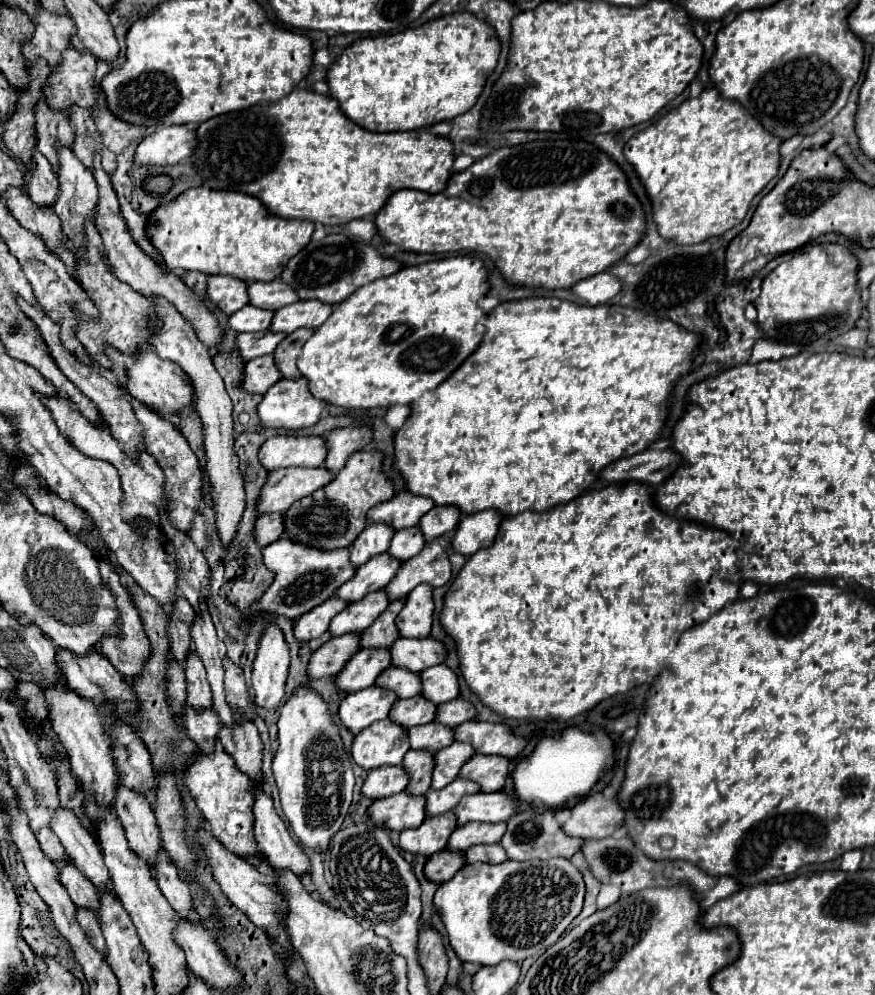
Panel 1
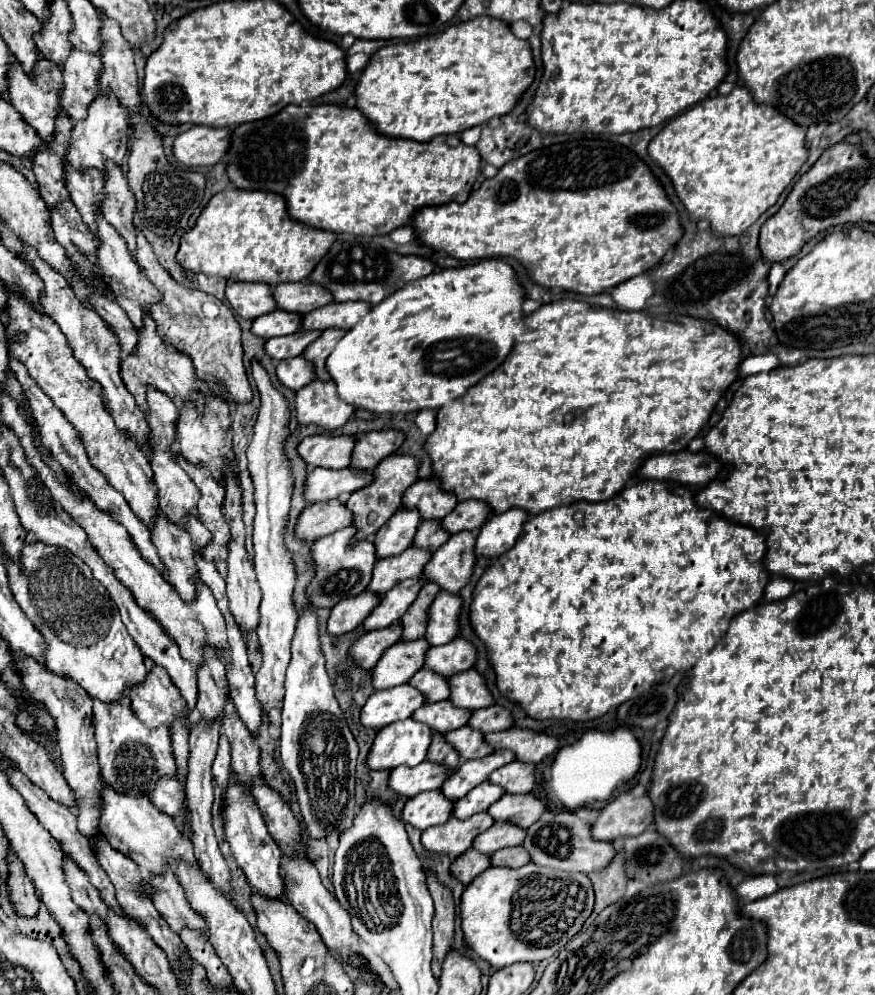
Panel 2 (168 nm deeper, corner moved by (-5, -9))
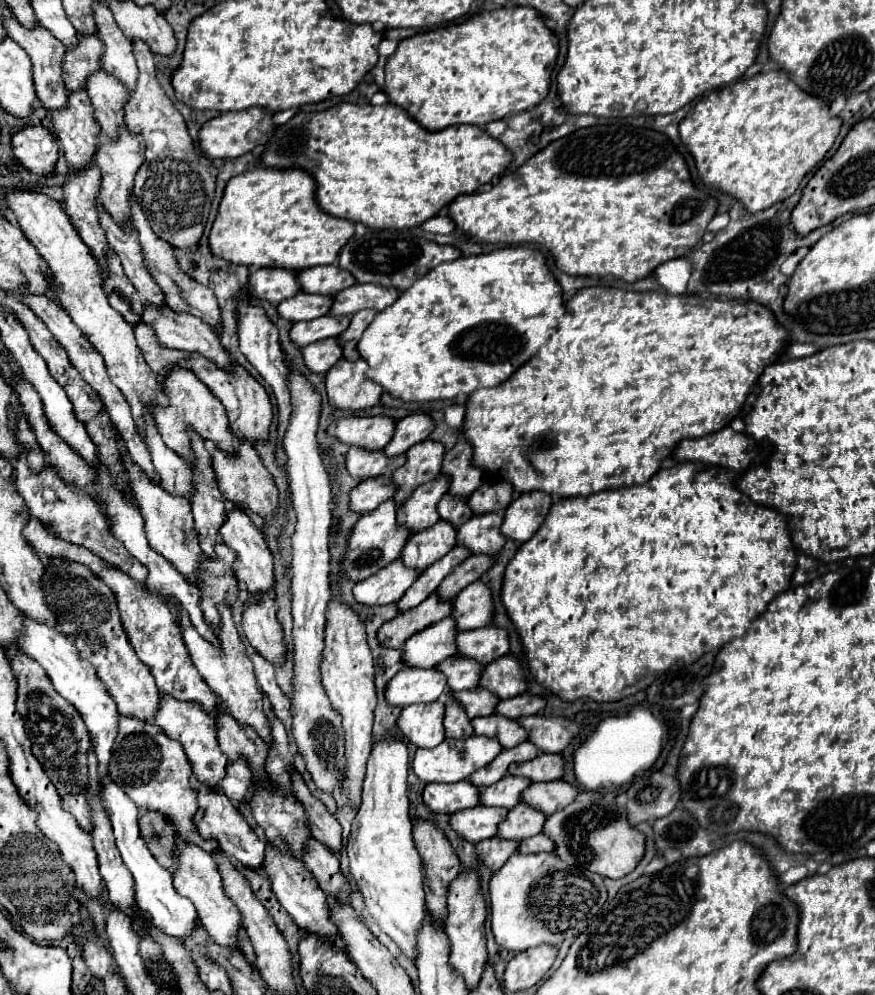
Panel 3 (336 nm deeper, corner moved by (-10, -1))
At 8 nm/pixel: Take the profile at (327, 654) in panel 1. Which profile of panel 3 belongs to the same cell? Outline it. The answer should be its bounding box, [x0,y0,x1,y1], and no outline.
[378,594,450,648]

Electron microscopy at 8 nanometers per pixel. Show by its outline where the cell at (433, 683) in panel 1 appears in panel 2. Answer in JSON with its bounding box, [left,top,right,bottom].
[451,668,495,708]

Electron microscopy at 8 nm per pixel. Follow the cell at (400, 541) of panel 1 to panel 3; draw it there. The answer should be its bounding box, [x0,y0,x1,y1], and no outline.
[438,494,472,528]

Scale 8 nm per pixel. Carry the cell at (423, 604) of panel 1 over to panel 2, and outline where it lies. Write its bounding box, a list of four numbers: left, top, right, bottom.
[425,592,463,646]

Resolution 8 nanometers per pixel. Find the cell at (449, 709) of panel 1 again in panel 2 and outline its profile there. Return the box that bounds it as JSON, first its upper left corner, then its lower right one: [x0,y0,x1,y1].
[469,706,513,734]

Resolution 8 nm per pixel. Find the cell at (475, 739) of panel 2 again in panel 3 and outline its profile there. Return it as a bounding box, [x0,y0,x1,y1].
[472,714,526,748]

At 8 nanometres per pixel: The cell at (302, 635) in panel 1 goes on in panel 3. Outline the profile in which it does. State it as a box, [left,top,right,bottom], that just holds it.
[352,560,418,606]

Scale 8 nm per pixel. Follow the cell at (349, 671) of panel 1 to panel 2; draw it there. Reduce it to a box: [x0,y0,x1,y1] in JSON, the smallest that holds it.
[373,638,429,690]

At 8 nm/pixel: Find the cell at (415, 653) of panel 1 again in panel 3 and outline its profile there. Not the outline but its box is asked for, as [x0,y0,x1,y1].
[456,626,510,664]

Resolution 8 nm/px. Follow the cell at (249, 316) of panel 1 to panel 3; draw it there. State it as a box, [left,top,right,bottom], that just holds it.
[278,292,332,322]

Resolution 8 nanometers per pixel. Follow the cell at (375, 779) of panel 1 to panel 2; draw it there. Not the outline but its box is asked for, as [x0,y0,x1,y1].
[389,762,453,796]

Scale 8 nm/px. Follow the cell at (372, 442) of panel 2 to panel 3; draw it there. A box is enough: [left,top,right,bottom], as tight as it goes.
[384,414,434,456]

